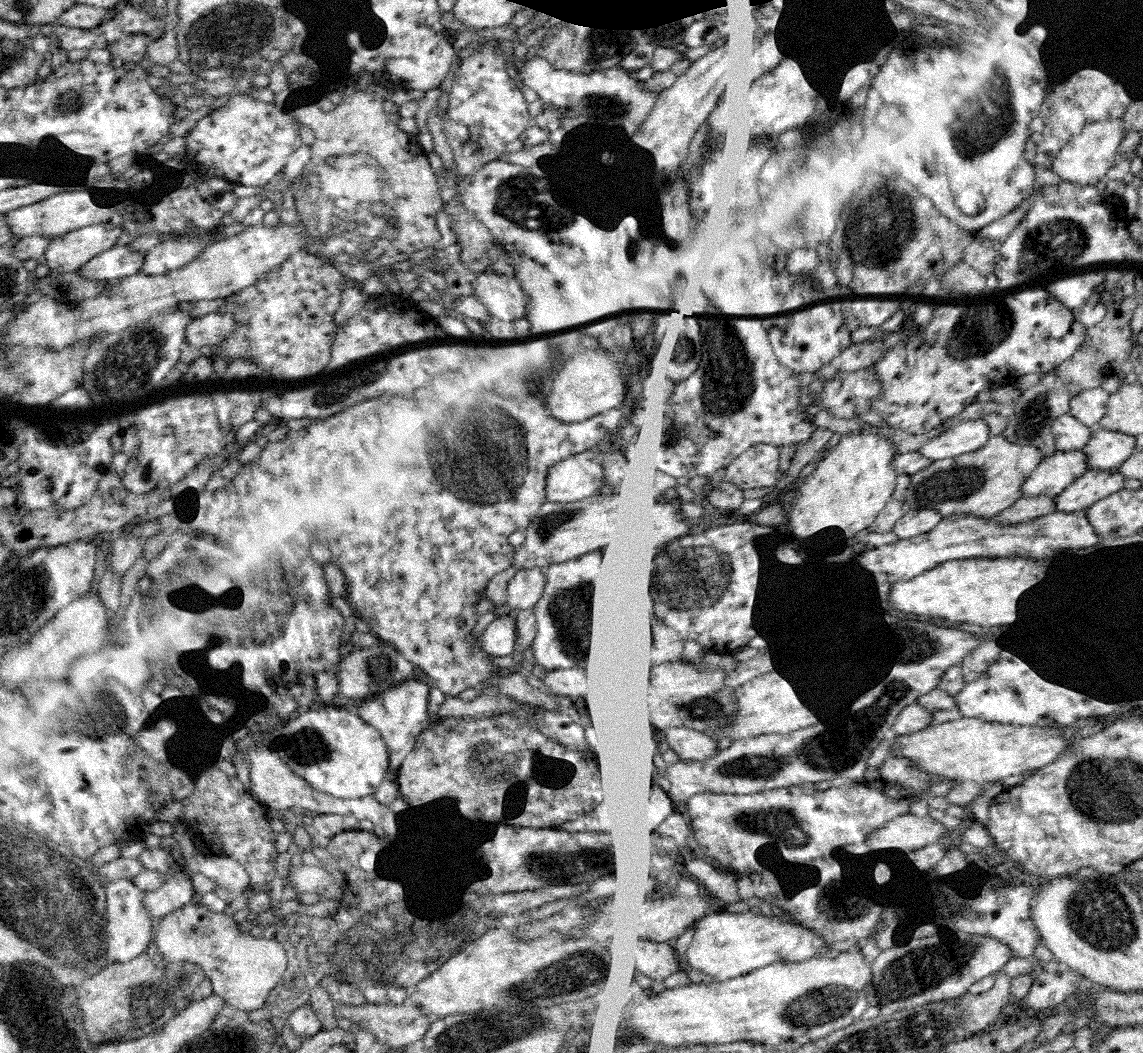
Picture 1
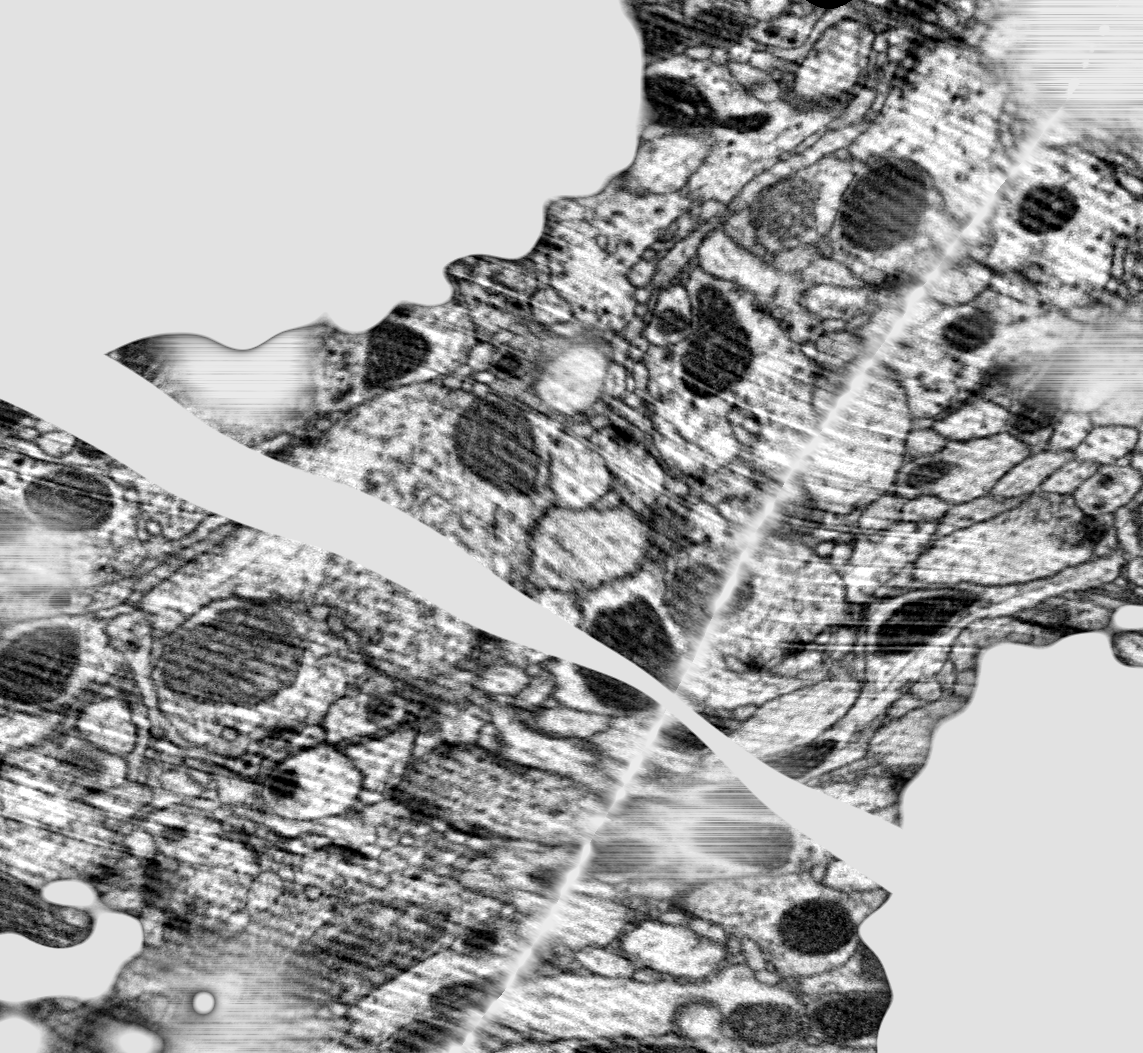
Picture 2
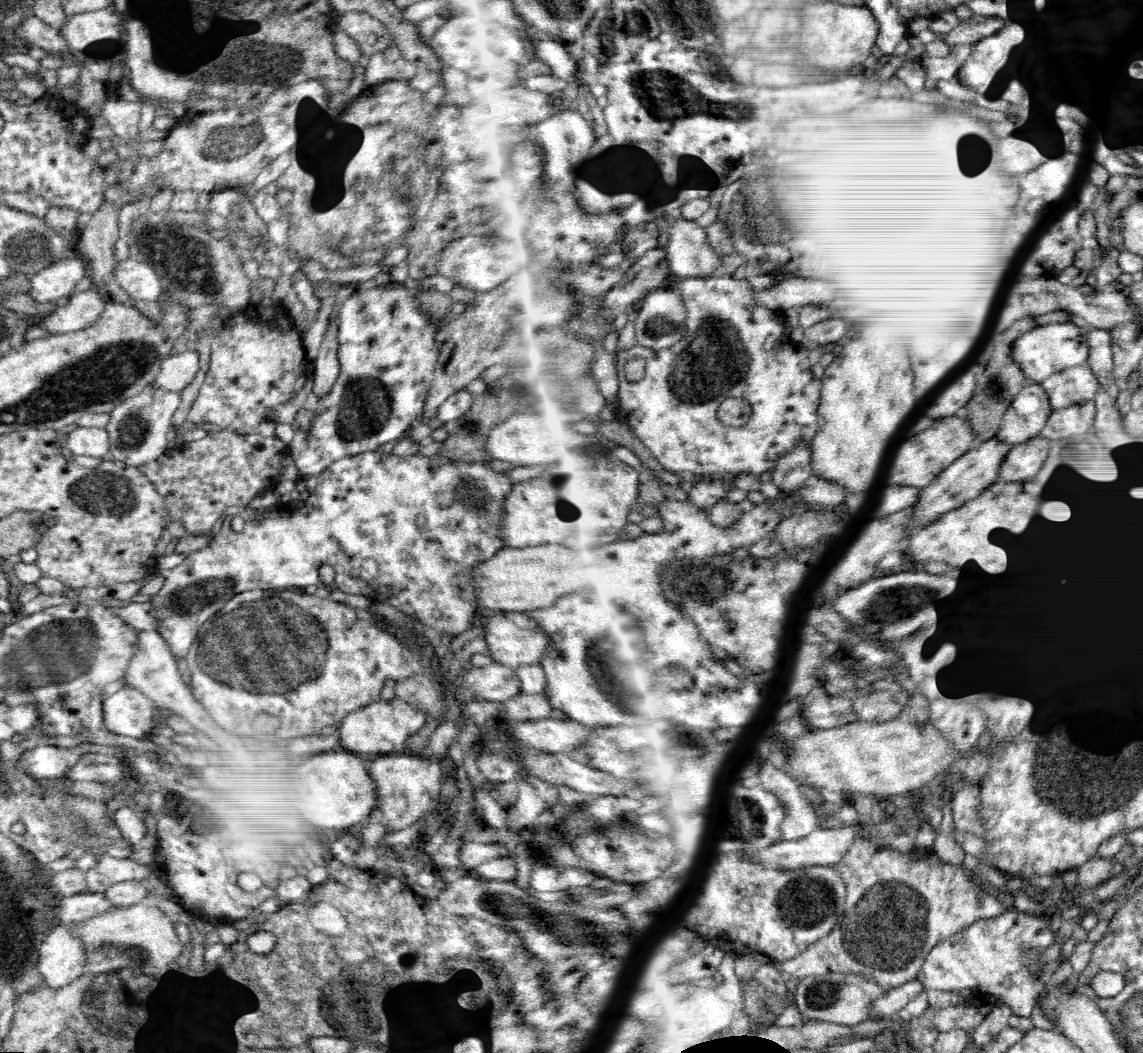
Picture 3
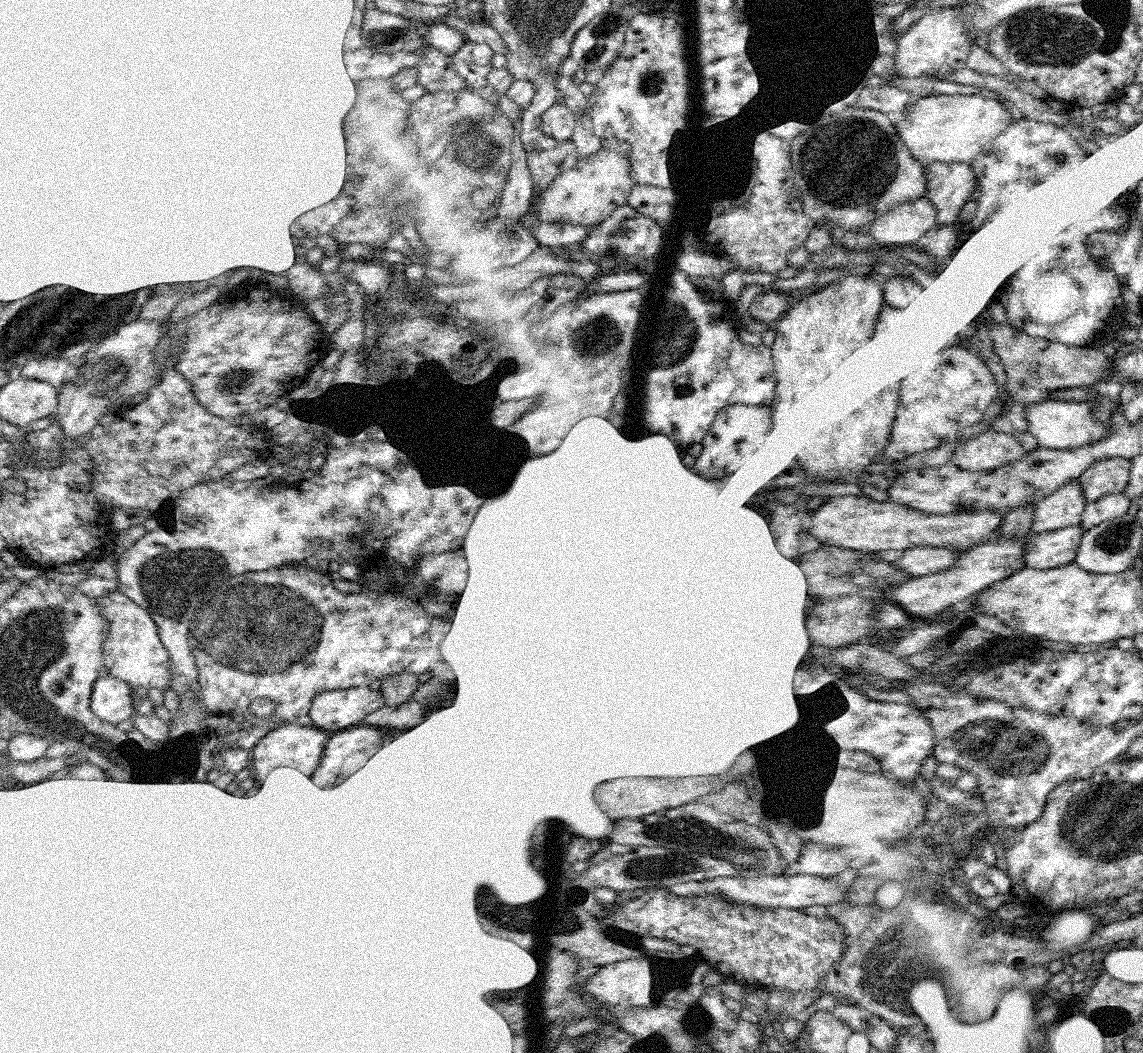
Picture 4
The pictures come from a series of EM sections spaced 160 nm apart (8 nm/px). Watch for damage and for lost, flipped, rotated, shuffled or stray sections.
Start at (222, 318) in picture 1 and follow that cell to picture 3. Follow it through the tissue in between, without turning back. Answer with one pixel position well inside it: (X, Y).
(176, 374)

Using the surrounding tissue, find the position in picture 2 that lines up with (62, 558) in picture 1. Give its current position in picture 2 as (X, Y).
(93, 623)

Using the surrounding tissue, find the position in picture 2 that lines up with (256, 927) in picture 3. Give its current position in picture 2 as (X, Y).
(223, 930)

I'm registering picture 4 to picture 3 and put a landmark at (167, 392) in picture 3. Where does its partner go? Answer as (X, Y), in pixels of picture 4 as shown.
(139, 347)

